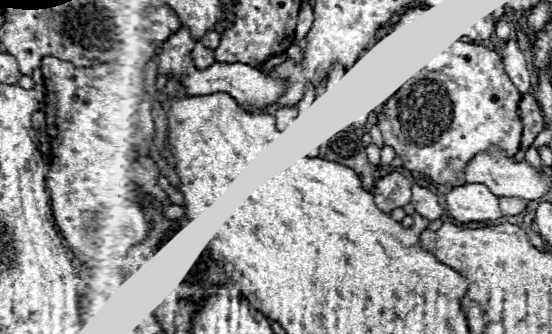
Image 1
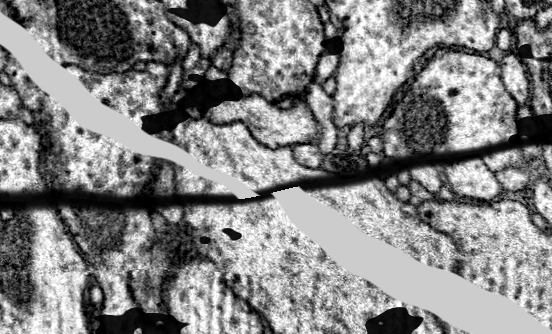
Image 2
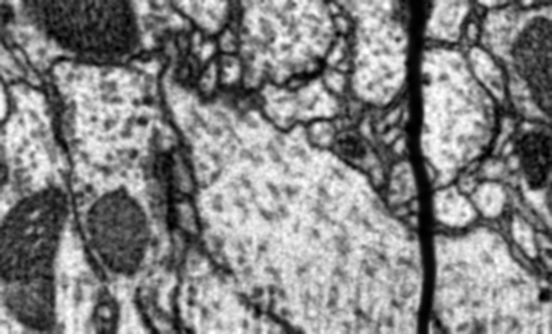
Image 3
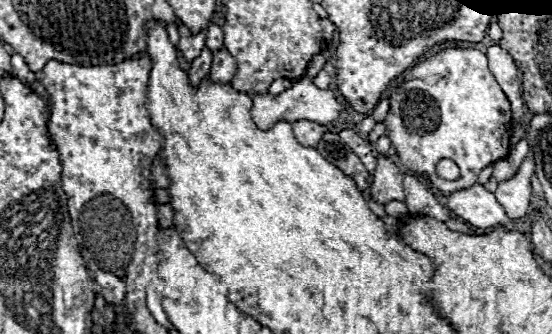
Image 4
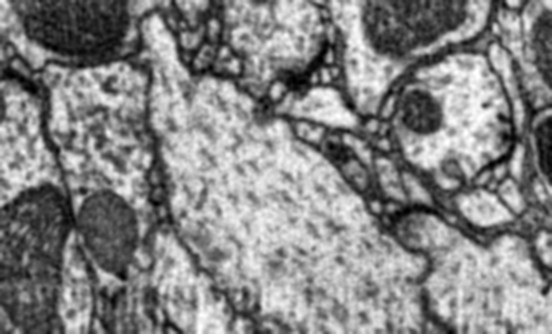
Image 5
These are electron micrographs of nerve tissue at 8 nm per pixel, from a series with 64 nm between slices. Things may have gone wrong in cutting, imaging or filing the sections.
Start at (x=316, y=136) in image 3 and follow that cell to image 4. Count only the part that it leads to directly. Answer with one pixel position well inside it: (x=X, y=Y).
(x=308, y=133)

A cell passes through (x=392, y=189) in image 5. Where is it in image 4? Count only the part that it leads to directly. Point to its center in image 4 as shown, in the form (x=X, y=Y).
(x=387, y=178)

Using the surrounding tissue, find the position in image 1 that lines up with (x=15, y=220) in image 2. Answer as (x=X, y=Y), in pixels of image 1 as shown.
(x=13, y=232)

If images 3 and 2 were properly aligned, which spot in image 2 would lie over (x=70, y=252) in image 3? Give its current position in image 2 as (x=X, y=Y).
(x=55, y=238)

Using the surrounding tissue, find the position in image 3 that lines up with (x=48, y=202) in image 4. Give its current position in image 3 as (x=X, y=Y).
(x=57, y=201)

